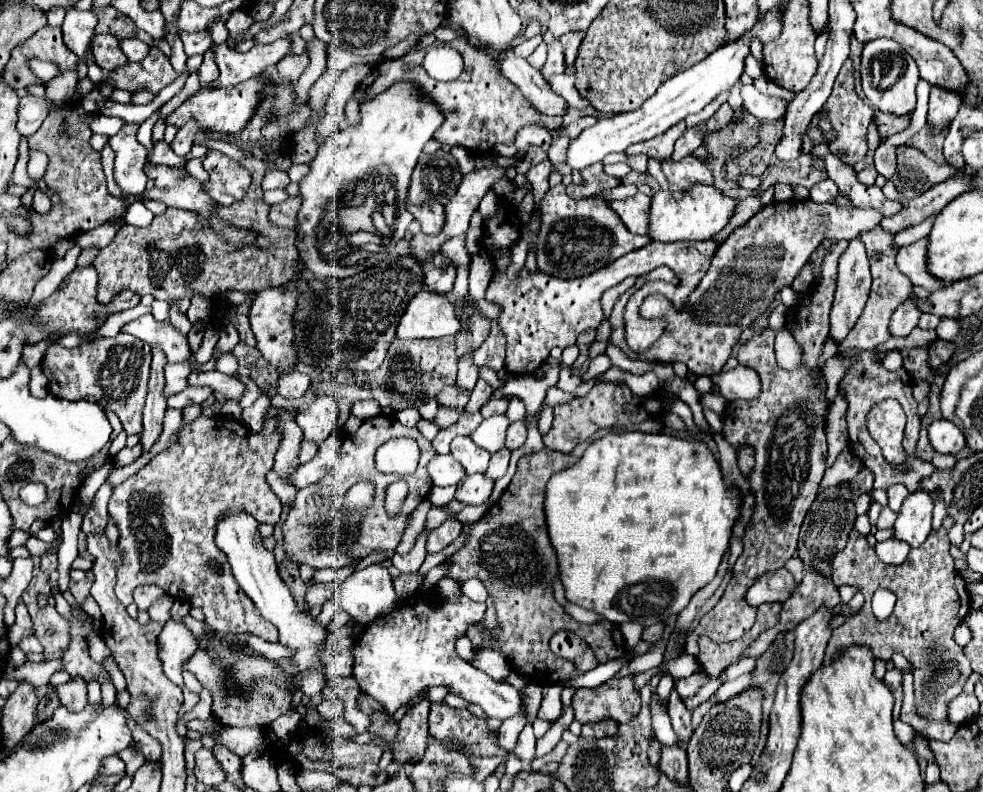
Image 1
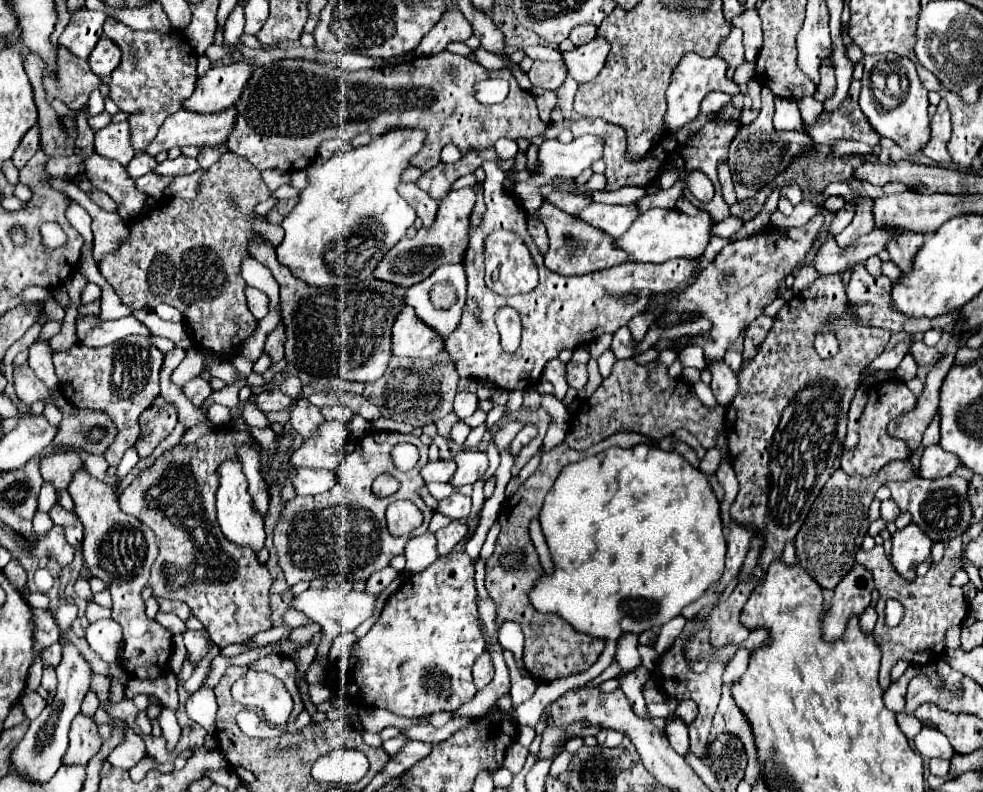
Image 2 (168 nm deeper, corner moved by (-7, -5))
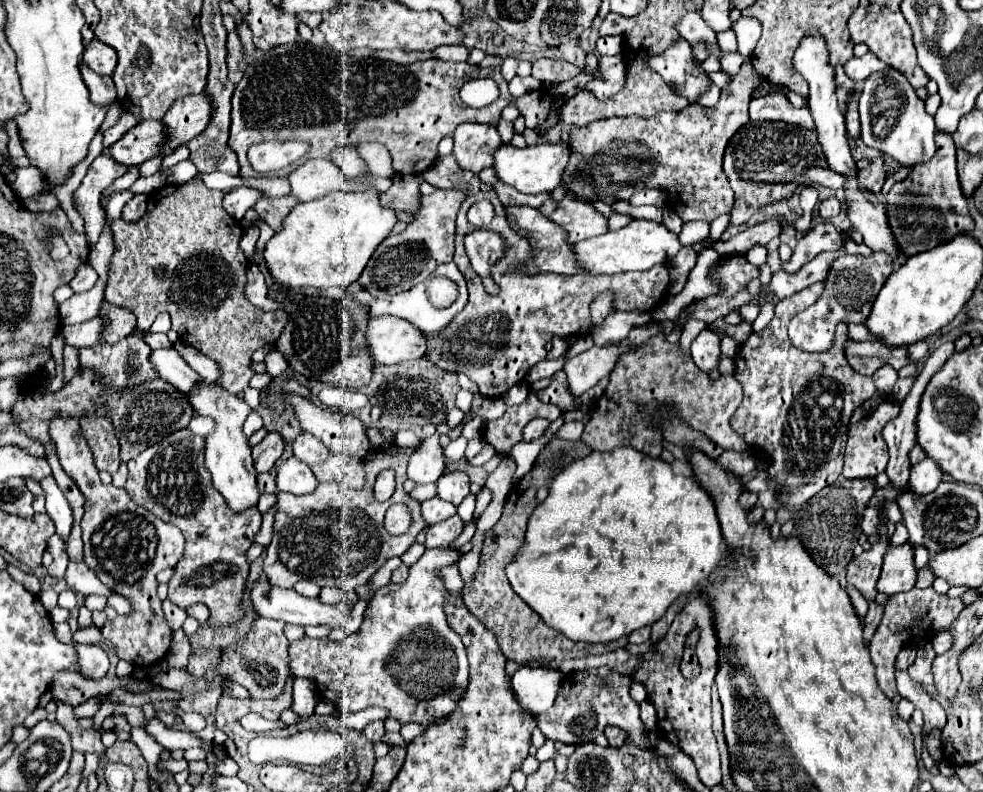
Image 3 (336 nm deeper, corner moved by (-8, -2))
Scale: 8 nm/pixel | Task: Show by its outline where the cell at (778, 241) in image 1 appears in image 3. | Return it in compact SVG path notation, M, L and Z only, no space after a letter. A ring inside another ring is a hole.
M745 254L721 256L711 268L709 276L717 282L721 296L735 296L745 290L751 280L759 278L759 266L753 266Z

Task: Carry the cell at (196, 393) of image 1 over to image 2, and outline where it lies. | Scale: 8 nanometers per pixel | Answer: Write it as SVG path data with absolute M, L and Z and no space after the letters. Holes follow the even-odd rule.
M194 377L192 381L188 381L188 383L182 387L182 391L184 391L184 395L186 395L196 407L200 407L200 405L208 399L208 395L212 393L212 387L210 387L210 383L208 383L204 377Z

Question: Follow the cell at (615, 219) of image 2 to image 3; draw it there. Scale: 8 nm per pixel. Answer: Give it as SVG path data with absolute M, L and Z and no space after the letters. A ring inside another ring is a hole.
M577 196L563 198L559 202L559 208L549 218L553 218L553 222L557 222L559 226L565 226L569 242L579 242L609 232L607 218L589 202Z

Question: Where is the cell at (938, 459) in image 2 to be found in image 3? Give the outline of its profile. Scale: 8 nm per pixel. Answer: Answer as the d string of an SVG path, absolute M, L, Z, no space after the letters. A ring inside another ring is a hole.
M923 458L911 468L909 490L917 494L929 494L939 486L941 480L943 480L943 470L937 466L937 462L933 462L933 458Z

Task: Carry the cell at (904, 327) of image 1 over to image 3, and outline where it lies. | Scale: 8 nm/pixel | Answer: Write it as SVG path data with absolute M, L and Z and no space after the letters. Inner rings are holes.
M885 364L885 366L881 366L881 368L873 374L873 380L875 380L877 390L887 392L889 388L893 388L893 386L895 386L895 382L897 382L897 372L893 370L893 366Z

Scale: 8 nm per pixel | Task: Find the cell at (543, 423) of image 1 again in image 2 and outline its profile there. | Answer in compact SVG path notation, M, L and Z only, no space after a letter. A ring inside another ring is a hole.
M558 358L550 360L544 367L542 378L552 383L555 397L562 401L569 389L565 378L566 364Z

